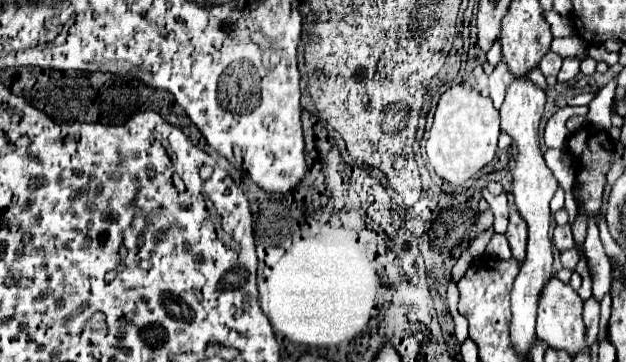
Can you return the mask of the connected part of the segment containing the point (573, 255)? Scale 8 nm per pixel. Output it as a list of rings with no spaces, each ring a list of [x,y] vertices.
[[[569,249],[569,251],[561,253],[561,263],[563,263],[565,269],[575,271],[577,269],[577,263],[579,263],[579,253],[575,249]]]

